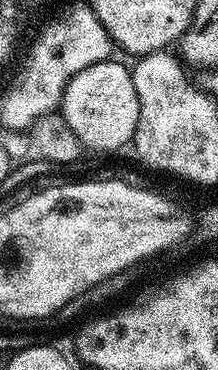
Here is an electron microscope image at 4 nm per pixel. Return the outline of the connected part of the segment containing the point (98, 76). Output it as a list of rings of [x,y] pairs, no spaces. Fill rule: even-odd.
[[[112,57],[81,69],[67,82],[63,94],[61,114],[63,120],[77,133],[84,148],[95,151],[119,151],[135,138],[139,102],[137,89],[133,89],[131,67],[118,63]]]

